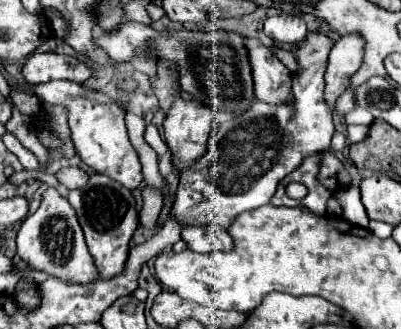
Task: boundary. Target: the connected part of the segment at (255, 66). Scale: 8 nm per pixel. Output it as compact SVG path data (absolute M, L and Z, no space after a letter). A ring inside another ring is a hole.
M245 39L249 47L249 61L255 81L255 97L269 105L289 105L293 101L291 73L273 55L271 49L263 47L259 39Z

